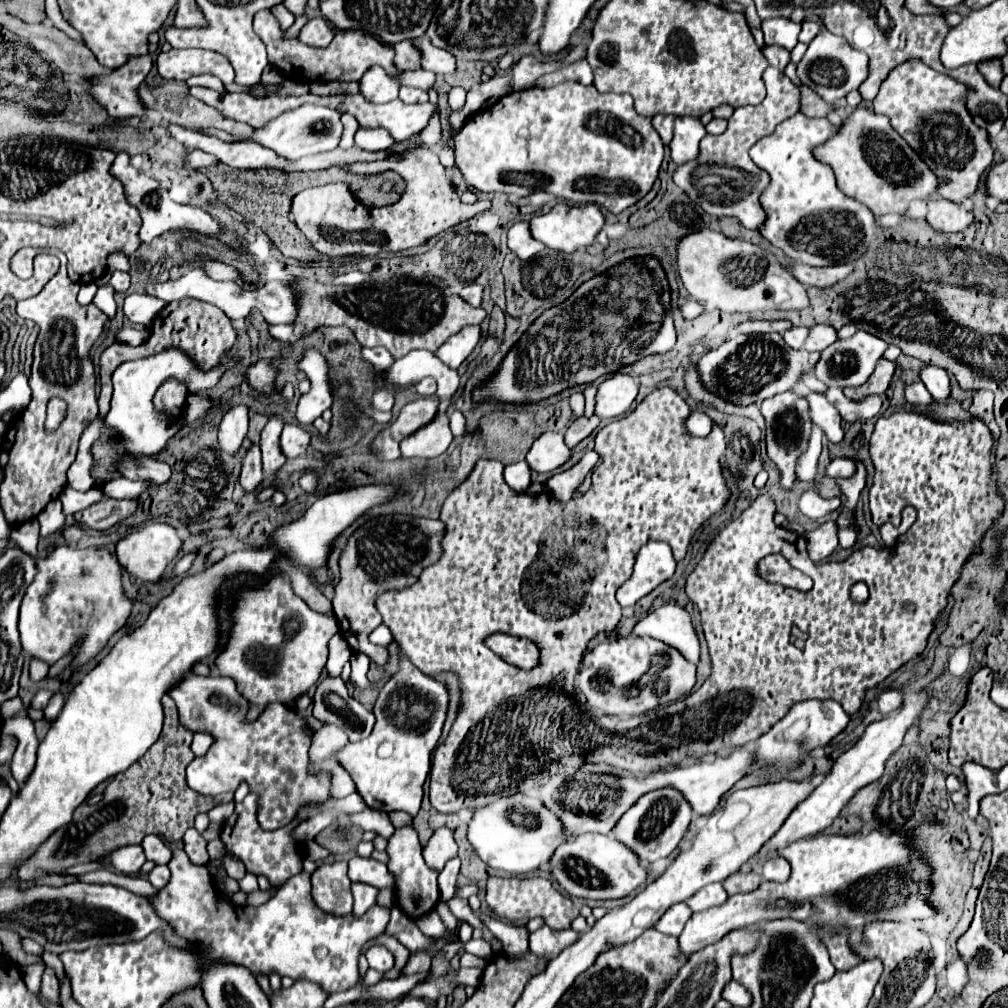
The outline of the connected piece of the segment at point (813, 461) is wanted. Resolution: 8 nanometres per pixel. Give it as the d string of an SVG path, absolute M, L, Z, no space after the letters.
M813 426L811 440L809 440L809 448L807 448L807 452L799 458L799 480L813 482L813 480L817 478L819 456L821 456L821 438L823 438L821 428L819 428L819 426Z

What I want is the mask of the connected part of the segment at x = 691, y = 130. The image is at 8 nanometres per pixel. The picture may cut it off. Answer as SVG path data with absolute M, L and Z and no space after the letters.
M677 118L675 120L675 136L669 144L671 160L675 164L685 164L699 156L699 140L707 136L707 130L699 118Z

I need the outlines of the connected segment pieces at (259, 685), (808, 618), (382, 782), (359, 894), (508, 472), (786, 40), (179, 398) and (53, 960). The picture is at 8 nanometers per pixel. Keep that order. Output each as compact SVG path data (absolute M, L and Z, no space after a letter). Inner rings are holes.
M271 576L261 588L243 590L237 598L233 612L235 614L233 614L231 638L225 650L217 656L215 666L221 676L235 678L239 692L247 696L247 700L251 700L251 708L255 708L251 716L259 716L259 712L269 702L291 704L297 696L305 694L311 686L315 686L329 656L329 640L337 630L333 618L311 610L299 596L293 594L291 584L283 576Z
M895 412L891 416L877 418L873 436L869 440L869 452L875 464L873 488L869 492L871 516L875 518L877 526L887 521L897 525L905 506L913 506L917 513L917 520L909 531L899 536L893 558L889 558L889 548L861 548L843 562L817 564L808 556L804 536L773 522L773 500L767 494L757 496L737 520L729 522L719 532L693 574L687 576L685 590L689 600L697 604L701 612L701 626L709 646L713 670L703 686L683 700L687 708L683 716L711 716L713 724L721 718L715 730L737 730L737 746L745 746L747 742L763 736L789 712L793 704L803 700L833 698L839 700L849 714L855 714L865 698L867 688L877 686L893 670L925 650L933 622L945 608L947 594L953 582L959 578L963 562L977 550L983 532L1003 512L1003 494L991 490L991 448L993 436L979 420L941 424L921 414L909 412ZM773 552L783 554L793 568L807 574L813 580L813 588L809 592L799 592L759 580L755 576L757 560ZM859 580L867 582L871 588L871 600L865 604L857 604L849 598L849 588ZM905 602L913 602L915 610L903 612ZM793 624L809 634L803 650L795 650L795 646L789 642Z
M403 658L399 672L395 672L377 692L373 708L377 722L373 732L361 742L347 744L339 752L339 762L353 776L357 792L363 796L369 808L381 812L405 810L411 816L419 812L423 784L431 766L431 752L441 738L441 728L447 718L447 706L447 684L425 676L407 658Z
M352 883L351 891L354 899L353 916L363 916L371 906L377 904L379 890L375 886L364 883Z
M527 462L505 466L505 480L513 490L527 490L531 486L531 468Z
M775 18L775 20L765 20L761 24L761 30L765 34L767 46L777 44L787 50L793 50L797 46L797 36L801 32L801 24L791 22L791 20L783 20L783 18Z
M173 378L173 380L167 380L167 382L157 390L153 402L155 402L155 408L157 408L159 412L163 412L171 422L175 422L175 420L181 416L183 408L185 408L187 394L189 394L187 386L185 386L183 382L179 382L179 380Z
M45 952L45 954L43 954L43 960L45 960L45 964L47 964L49 968L55 970L57 978L63 982L63 980L65 980L65 970L63 970L63 962L59 960L59 956L55 956L55 954L51 954L51 952Z

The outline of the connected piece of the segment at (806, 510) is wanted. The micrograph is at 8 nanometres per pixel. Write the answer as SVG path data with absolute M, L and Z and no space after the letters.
M807 490L801 500L799 500L799 508L803 514L807 514L809 518L817 520L817 518L823 518L825 514L837 510L841 506L841 498L831 498L831 500L825 500L821 498L817 492L813 490Z

